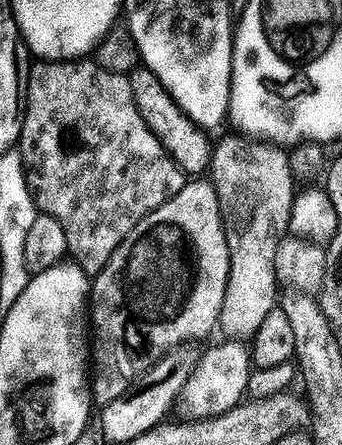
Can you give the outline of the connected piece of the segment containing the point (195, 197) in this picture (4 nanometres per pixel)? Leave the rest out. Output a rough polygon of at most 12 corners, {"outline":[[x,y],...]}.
{"outline":[[189,180],[135,229],[200,229],[188,345],[219,326],[230,253],[216,186]]}

